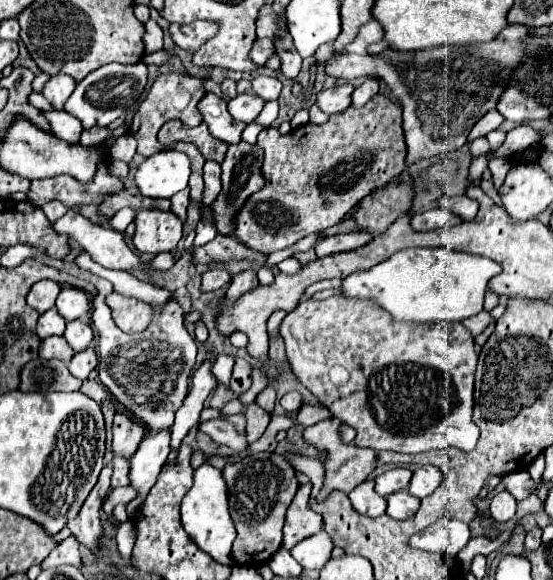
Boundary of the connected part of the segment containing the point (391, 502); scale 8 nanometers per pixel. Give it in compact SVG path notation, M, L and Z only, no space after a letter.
M408 491L394 493L388 497L386 515L390 515L392 519L408 519L418 511L418 505L420 505L420 499L410 495Z

